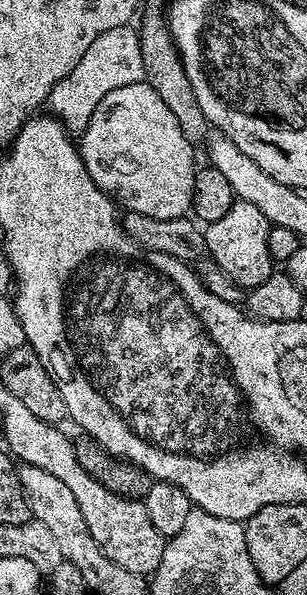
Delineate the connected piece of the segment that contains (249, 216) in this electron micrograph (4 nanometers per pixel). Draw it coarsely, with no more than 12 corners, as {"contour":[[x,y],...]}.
{"contour":[[233,202],[204,228],[208,258],[242,289],[275,274],[270,226]]}

